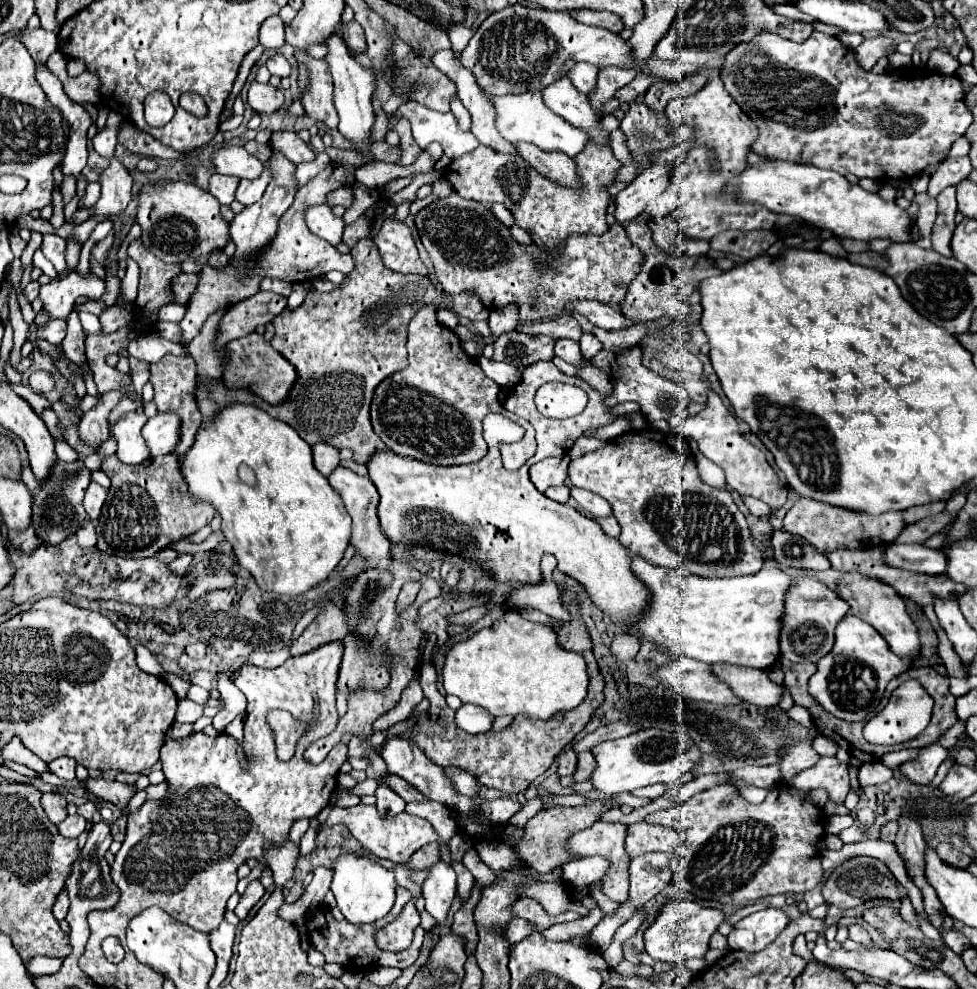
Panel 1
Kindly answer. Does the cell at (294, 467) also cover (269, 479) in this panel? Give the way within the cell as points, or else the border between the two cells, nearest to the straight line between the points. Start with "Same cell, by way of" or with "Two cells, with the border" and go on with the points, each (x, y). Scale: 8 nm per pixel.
Same cell, by way of (282, 472)

